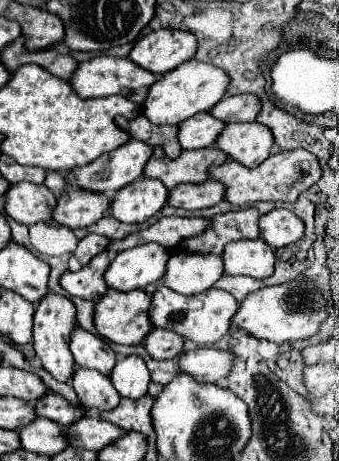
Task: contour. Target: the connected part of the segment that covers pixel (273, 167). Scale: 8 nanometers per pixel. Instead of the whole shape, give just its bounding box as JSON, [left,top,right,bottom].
[208,149,322,205]

